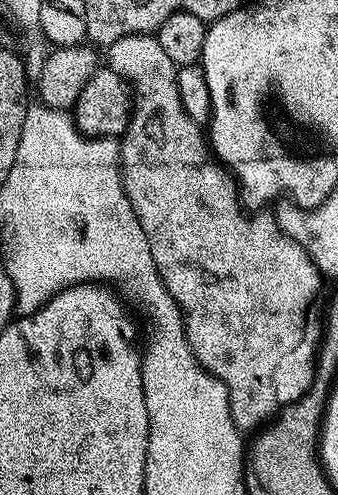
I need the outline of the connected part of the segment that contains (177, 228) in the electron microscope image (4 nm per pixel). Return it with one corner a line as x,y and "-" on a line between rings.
131,32
118,38
112,44
107,45
106,64
107,67
113,68
121,78
127,80
129,86
132,87
132,117
124,135
119,137
120,177
124,183
126,198
130,198
130,206
134,206
134,214
138,214
138,222
142,226
142,230
146,230
146,238
150,242
150,254
154,254
154,266
158,270
166,290
174,298
174,302
180,304
184,315
186,338
190,342
190,350
194,354
194,358
210,375
217,376
226,386
230,398
230,410
237,428
241,430
259,429
265,421
275,417
285,404
293,404
295,400
302,398
302,394
306,394
312,385
312,375
316,373
316,354
322,335
322,320
319,315
317,317
308,315
311,314
312,307
315,306
316,299
320,296
322,275
307,250
288,237
275,215
271,216
268,210
256,210
251,214
246,211
232,173
210,155
205,129
194,118
190,118
190,114
186,114
186,110
182,106
182,98
178,98
178,82
176,81
178,66
174,62
170,62
166,50
162,50
162,42
158,42
155,35
146,32

